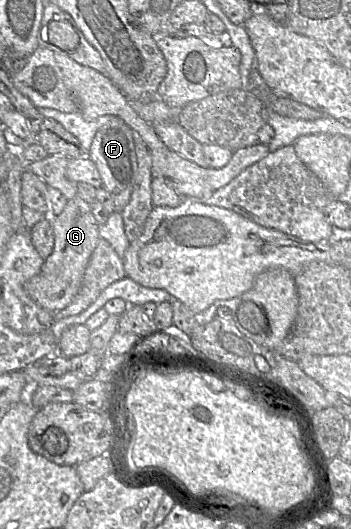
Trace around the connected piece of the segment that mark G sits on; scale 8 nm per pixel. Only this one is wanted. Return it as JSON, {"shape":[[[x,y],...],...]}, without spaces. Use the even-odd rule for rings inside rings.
{"shape":[[[78,195],[68,200],[59,215],[52,217],[52,226],[55,237],[53,251],[44,260],[40,272],[24,283],[23,289],[41,309],[57,313],[67,307],[78,294],[100,236],[99,224],[92,214],[90,203]]]}

